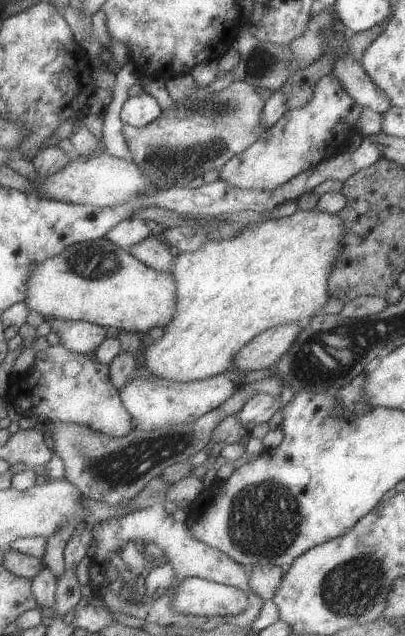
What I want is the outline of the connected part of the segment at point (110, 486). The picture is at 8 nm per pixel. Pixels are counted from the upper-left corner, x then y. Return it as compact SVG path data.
M276 376L243 384L220 406L192 422L146 432L133 429L122 438L110 438L86 426L58 420L50 421L49 432L54 452L64 466L64 478L74 484L85 498L114 506L136 496L146 486L146 482L158 477L164 468L185 462L188 456L202 450L207 441L211 440L212 430L218 426L218 422L230 414L237 414L254 394L279 396L281 389L280 380Z

